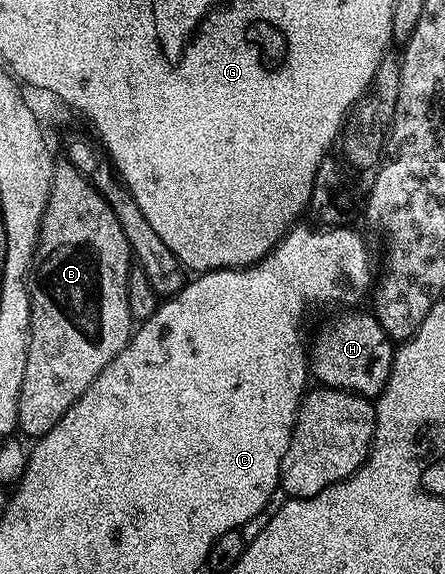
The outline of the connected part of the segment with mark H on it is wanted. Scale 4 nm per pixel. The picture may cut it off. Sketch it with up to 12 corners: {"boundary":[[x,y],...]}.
{"boundary":[[347,310],[309,344],[324,388],[377,398],[396,345],[370,311]]}

